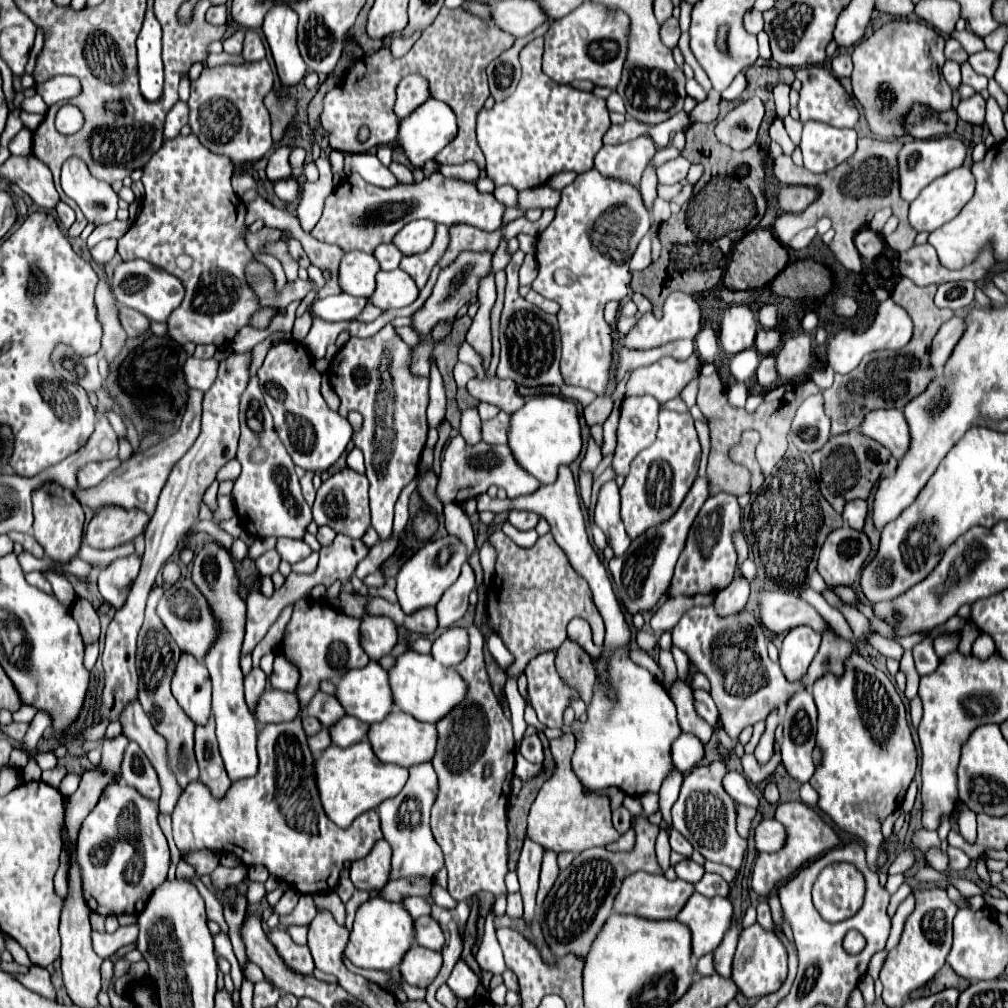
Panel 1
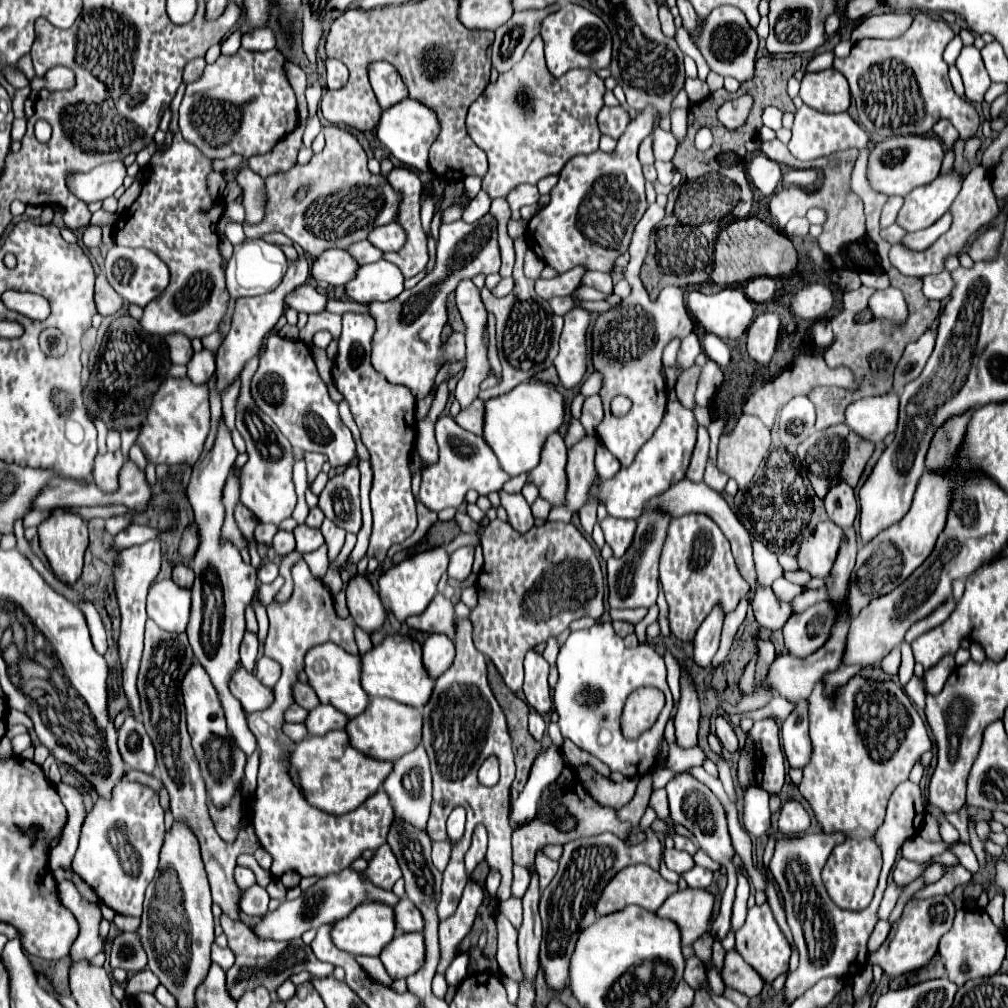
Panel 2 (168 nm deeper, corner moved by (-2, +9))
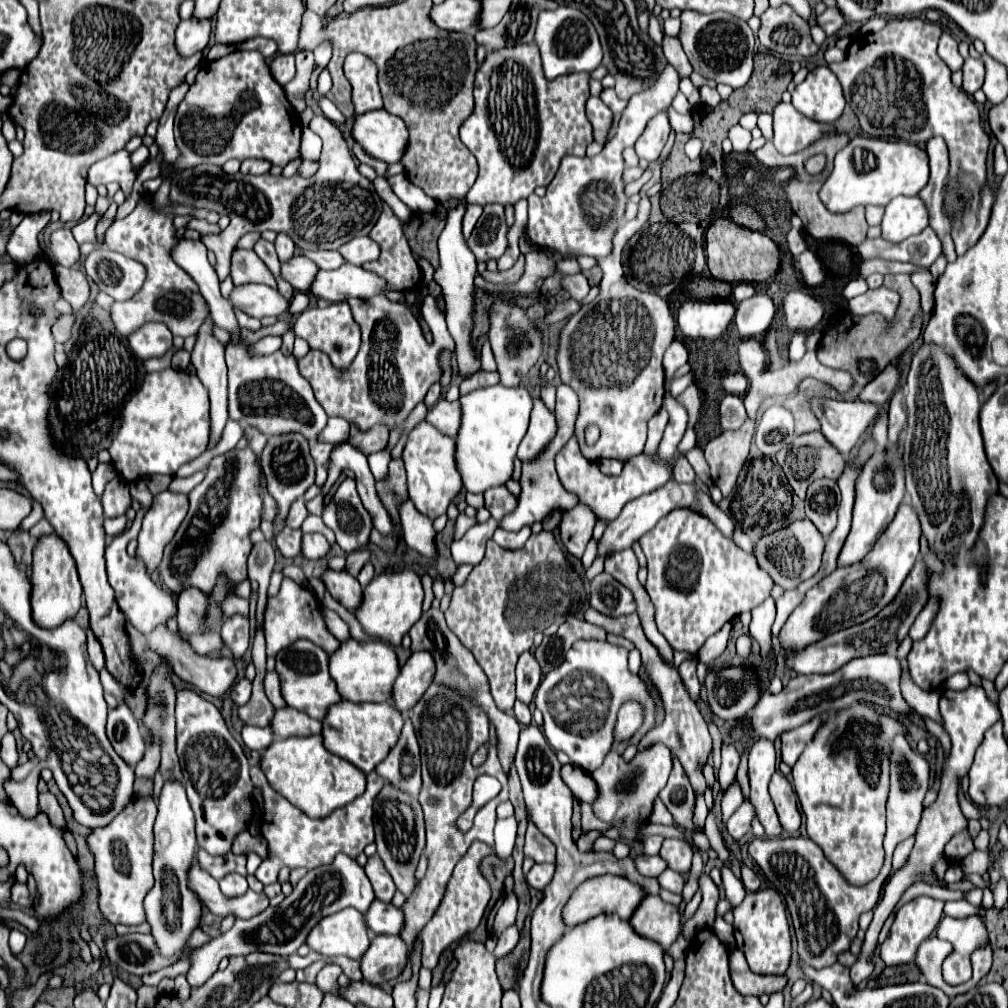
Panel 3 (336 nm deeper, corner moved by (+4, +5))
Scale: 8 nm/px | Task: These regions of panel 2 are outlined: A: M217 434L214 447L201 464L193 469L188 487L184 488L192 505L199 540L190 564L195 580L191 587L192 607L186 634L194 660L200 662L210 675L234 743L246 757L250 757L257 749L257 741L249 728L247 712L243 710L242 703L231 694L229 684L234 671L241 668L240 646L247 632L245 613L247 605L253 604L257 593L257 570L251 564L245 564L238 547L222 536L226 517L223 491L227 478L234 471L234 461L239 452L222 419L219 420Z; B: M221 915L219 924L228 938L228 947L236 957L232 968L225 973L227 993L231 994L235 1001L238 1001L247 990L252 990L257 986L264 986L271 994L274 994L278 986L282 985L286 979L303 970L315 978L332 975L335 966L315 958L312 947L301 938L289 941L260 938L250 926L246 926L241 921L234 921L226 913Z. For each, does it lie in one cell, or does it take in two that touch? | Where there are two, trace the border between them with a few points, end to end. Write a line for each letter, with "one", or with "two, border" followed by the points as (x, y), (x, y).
A: one
B: one

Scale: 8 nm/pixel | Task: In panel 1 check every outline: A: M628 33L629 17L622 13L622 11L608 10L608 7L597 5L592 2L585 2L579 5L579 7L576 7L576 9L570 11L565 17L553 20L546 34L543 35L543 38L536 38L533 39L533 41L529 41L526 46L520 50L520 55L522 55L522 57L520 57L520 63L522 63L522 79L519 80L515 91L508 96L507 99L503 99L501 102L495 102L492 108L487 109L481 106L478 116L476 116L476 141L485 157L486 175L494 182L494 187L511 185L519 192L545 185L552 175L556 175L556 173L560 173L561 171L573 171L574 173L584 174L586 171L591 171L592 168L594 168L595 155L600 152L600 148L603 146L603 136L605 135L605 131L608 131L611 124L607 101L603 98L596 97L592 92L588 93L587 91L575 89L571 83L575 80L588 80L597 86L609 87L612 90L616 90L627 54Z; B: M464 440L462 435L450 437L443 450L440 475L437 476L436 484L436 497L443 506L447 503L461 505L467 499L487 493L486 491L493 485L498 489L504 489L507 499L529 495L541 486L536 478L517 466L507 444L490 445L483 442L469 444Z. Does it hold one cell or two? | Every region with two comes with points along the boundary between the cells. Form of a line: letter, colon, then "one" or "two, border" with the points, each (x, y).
A: two, border (543, 38), (541, 70), (551, 80), (570, 84)
B: one

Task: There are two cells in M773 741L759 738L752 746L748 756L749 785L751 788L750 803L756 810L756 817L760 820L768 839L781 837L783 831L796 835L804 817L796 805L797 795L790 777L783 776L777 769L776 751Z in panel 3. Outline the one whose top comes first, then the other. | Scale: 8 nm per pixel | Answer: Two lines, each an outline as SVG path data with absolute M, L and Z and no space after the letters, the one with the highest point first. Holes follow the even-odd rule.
M759 738L752 746L748 756L749 785L751 788L750 803L756 810L768 839L781 837L783 827L777 818L774 803L769 794L769 782L776 772L777 758L773 741Z
M778 769L774 772L769 782L769 794L774 803L777 818L783 831L796 835L800 829L804 817L796 805L797 795L793 788L790 777L783 776Z

